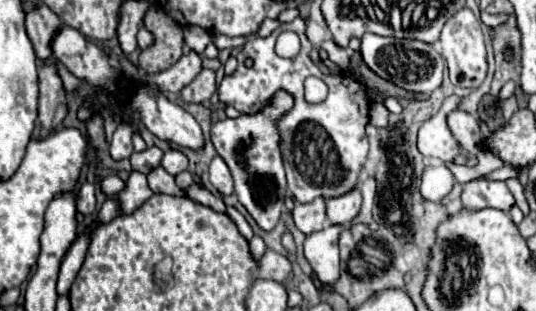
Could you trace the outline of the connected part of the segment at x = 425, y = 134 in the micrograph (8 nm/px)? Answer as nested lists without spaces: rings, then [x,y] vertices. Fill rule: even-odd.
[[[451,95],[450,99],[444,100],[442,109],[420,127],[418,149],[422,155],[440,161],[452,161],[458,155],[458,145],[446,125],[446,115],[455,110],[461,101],[460,97]]]

